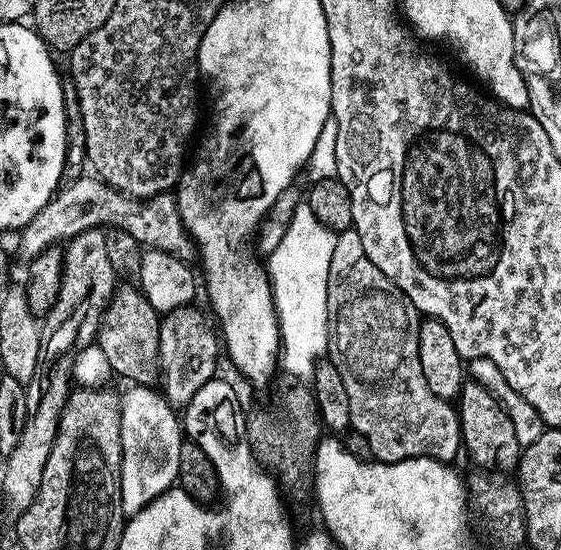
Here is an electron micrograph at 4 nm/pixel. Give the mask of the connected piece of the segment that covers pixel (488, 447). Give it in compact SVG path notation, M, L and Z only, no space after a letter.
M474 381L464 382L457 400L459 412L459 433L462 446L476 459L478 466L483 469L494 469L504 473L511 473L518 468L521 448L517 441L517 432L513 429L513 421L509 413L485 389L485 385Z

